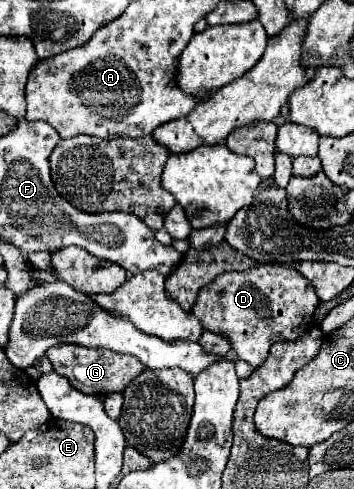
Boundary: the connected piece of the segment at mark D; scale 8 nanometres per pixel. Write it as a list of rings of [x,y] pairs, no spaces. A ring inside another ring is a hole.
[[[258,263],[242,273],[224,273],[216,277],[200,291],[192,313],[204,329],[226,335],[238,359],[252,367],[260,367],[272,343],[294,341],[314,325],[312,315],[318,303],[320,299],[314,287],[298,271],[286,265]]]

